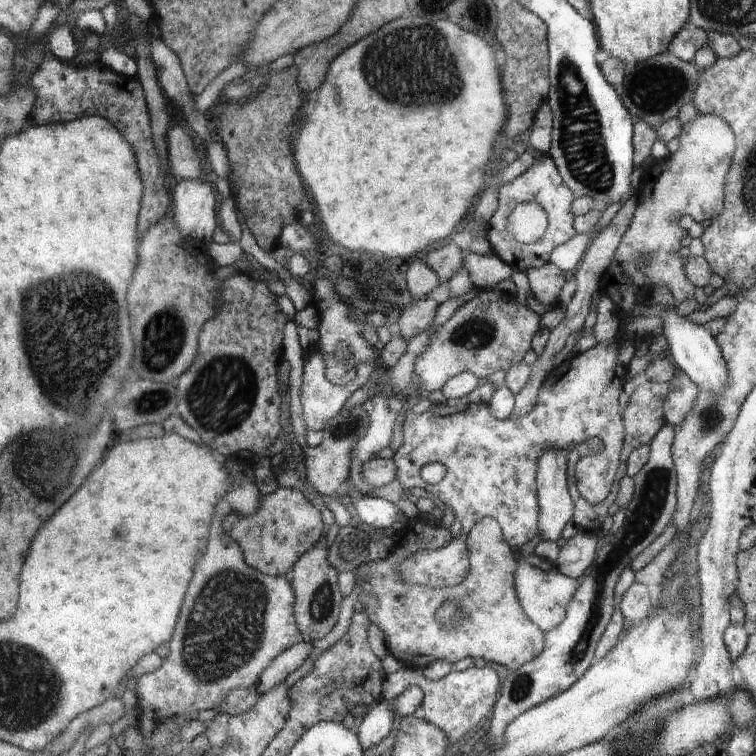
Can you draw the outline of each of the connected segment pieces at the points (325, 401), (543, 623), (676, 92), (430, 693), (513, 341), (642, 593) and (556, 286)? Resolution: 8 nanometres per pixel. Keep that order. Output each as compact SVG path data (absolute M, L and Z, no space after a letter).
M316 350L313 355L304 362L304 377L301 386L301 404L303 406L303 422L309 430L324 430L327 423L332 418L335 418L347 404L347 400L353 396L356 388L363 387L369 383L373 372L375 372L375 364L371 362L357 364L357 378L347 386L333 384L333 381L326 375L328 364L325 364L325 359L321 351Z
M528 558L519 560L520 567L517 570L516 586L520 597L521 606L528 613L529 618L535 624L540 625L545 632L555 630L563 620L567 618L567 608L575 594L579 590L579 582L563 574L554 563L545 558Z
M659 52L657 56L635 63L635 70L631 75L625 75L621 82L621 100L625 108L635 118L649 125L653 130L665 122L677 116L679 108L692 100L694 85L697 84L700 71L693 63L687 63L668 52Z
M403 667L396 673L388 674L388 679L384 682L384 698L393 700L399 698L409 686L417 685L424 690L424 701L420 715L429 720L431 724L437 724L449 736L449 744L455 744L461 740L469 730L473 730L487 714L494 712L495 704L499 700L499 690L501 690L501 680L499 674L487 667L469 667L464 671L454 671L445 678L433 682L425 676L423 668Z
M481 289L431 338L427 352L416 360L415 378L420 378L428 391L441 391L451 378L464 372L472 372L482 380L499 369L509 372L513 366L521 364L527 350L531 350L533 336L543 327L541 315L524 302L519 304L513 296Z
M633 581L622 594L619 602L619 614L625 618L626 625L639 624L651 612L653 602L650 601L647 587Z
M553 262L545 264L543 268L531 268L525 274L531 294L534 295L539 304L548 306L546 312L551 308L556 308L556 298L570 275L563 272Z

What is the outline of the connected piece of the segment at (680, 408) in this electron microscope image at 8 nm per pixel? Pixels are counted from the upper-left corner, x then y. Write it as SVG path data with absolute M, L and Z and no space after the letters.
M679 369L673 372L673 378L669 380L669 384L671 384L671 390L665 394L661 406L666 423L677 426L685 416L689 416L698 390L687 375Z

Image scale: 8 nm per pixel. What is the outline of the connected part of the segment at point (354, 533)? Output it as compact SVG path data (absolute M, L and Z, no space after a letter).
M351 524L339 528L338 535L329 548L328 559L338 573L355 572L369 558L369 531Z

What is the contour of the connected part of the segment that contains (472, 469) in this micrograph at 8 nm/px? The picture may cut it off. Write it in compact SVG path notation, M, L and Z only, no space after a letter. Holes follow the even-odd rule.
M613 341L607 342L607 344L596 344L594 347L591 347L584 353L579 353L575 356L569 356L555 369L549 372L545 382L543 382L541 388L539 389L539 396L537 397L537 404L535 405L535 408L533 408L529 414L526 414L525 416L519 416L519 418L509 417L507 420L499 420L496 416L493 416L493 413L489 410L488 404L469 402L464 405L458 404L453 406L440 404L432 405L427 411L419 414L408 412L408 415L405 418L403 424L403 443L393 456L395 464L397 464L397 468L399 470L398 480L400 481L400 484L403 486L403 488L423 488L423 490L426 490L434 497L434 502L437 504L444 504L445 506L451 508L455 514L457 524L457 538L454 537L453 540L449 542L449 544L432 547L429 552L425 550L425 552L413 553L413 556L405 558L401 564L397 565L397 571L401 572L401 578L403 578L403 580L405 580L409 586L411 586L411 584L419 584L419 586L452 587L461 584L461 582L465 580L465 577L469 576L470 571L469 546L467 545L468 536L471 534L473 527L476 527L477 524L481 522L481 520L487 519L488 517L495 518L495 520L499 521L499 524L502 526L502 531L504 532L505 540L508 541L509 546L516 551L518 551L519 547L523 546L523 544L531 542L531 540L533 540L537 534L539 535L540 497L538 496L538 470L540 467L541 456L545 456L545 452L549 452L549 450L563 450L563 452L570 453L574 448L577 448L579 444L583 444L585 440L593 437L599 438L599 440L603 442L603 448L601 448L601 452L599 452L599 454L593 454L593 456L587 455L585 458L581 459L579 464L577 464L575 474L577 490L579 490L581 496L585 498L585 502L589 504L589 506L603 502L607 494L614 490L614 478L616 468L618 467L619 453L621 452L624 435L621 418L619 418L619 414L617 414L617 410L619 410L619 406L617 406L617 396L619 396L619 388L621 388L621 380L623 380L625 368L622 366L622 364L617 362L617 349L618 347L615 346L615 341ZM432 462L440 462L443 464L443 466L446 468L446 474L439 483L428 484L425 482L425 480L423 480L423 476L421 476L421 470L423 470L423 466Z

